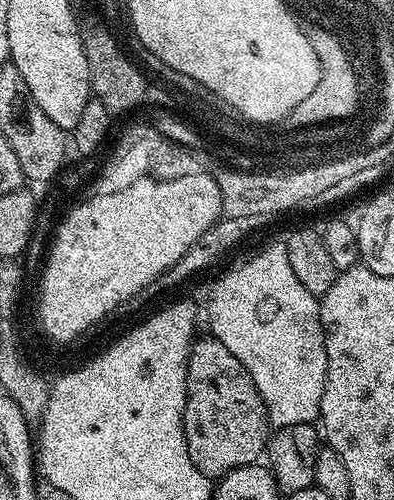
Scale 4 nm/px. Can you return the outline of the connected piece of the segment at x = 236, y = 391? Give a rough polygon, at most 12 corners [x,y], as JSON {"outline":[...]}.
{"outline":[[218,338],[189,348],[185,439],[220,480],[266,453],[269,413]]}

